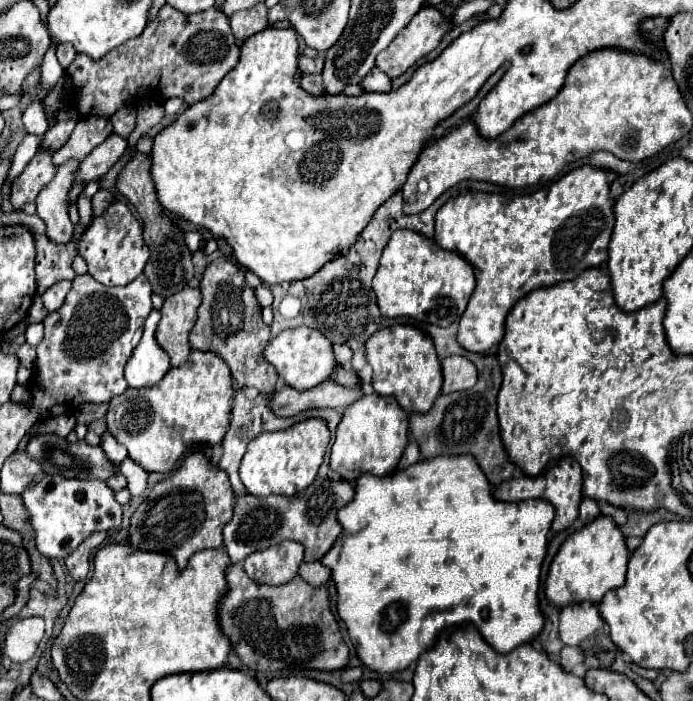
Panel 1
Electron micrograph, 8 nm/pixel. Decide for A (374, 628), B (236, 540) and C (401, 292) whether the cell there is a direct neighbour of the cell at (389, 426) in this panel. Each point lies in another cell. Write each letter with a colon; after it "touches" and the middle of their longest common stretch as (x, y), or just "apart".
A: touches (374, 475)
B: touches (346, 480)
C: apart

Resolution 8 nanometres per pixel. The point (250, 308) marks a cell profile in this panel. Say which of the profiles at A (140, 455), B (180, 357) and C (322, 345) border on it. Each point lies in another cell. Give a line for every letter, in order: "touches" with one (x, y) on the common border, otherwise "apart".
A: touches (216, 355)
B: touches (196, 318)
C: touches (269, 362)

